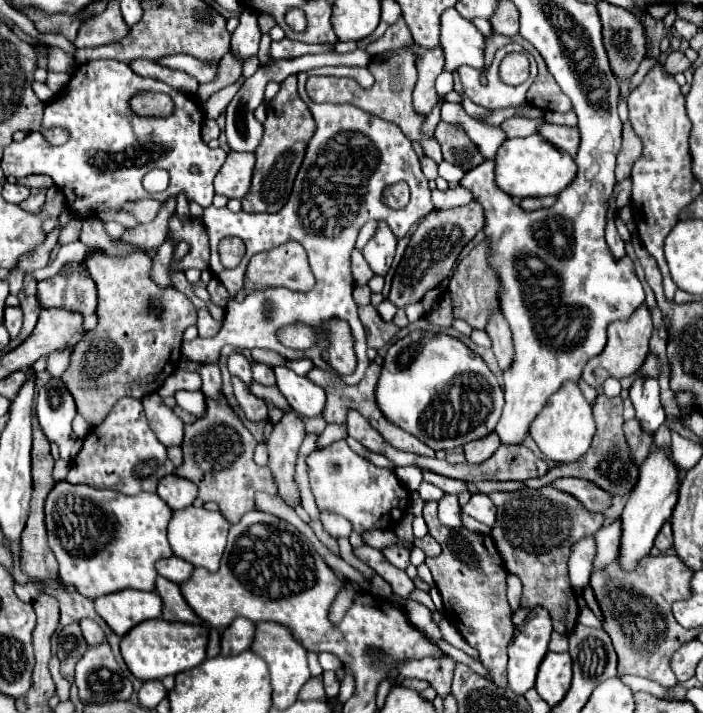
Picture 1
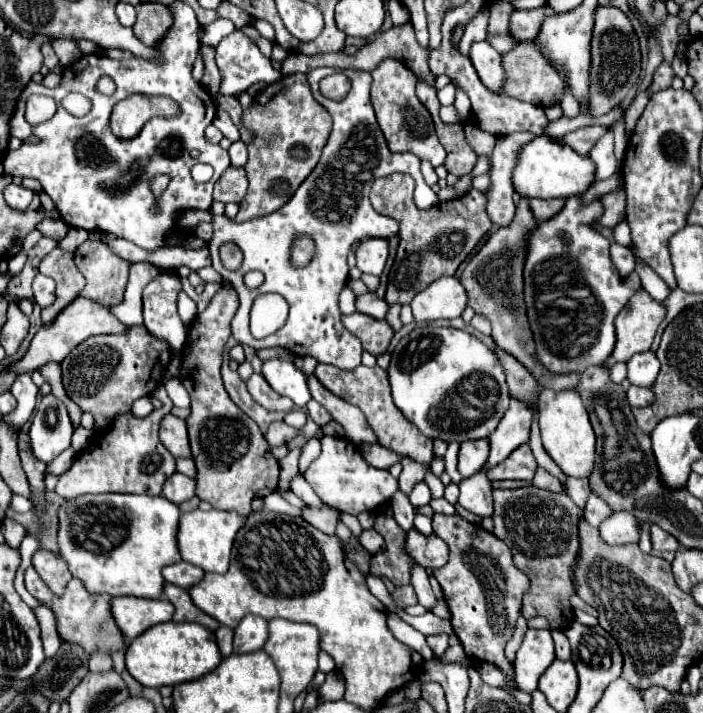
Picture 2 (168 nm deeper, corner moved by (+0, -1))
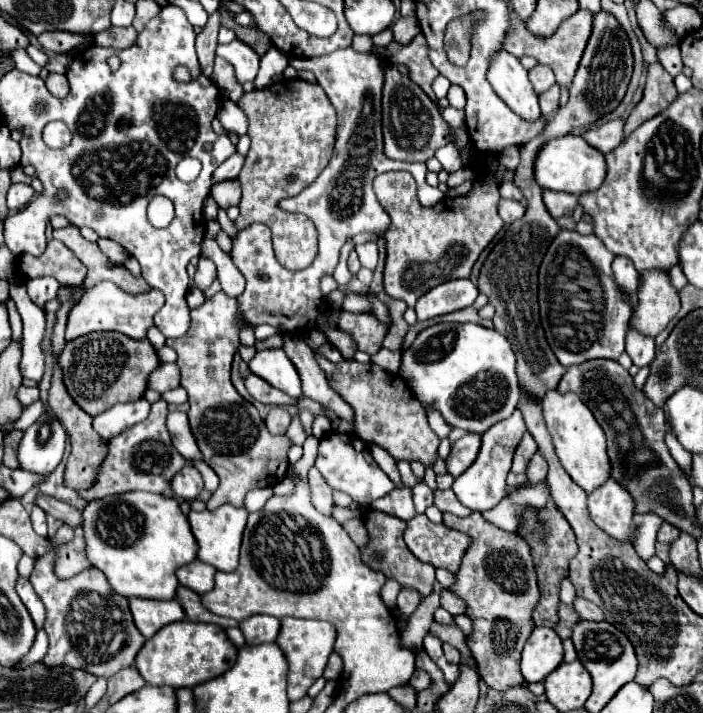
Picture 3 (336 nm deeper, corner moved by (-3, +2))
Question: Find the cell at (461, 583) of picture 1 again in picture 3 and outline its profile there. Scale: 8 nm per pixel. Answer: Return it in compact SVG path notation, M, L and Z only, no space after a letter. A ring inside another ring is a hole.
M476 511L468 517L444 513L444 523L472 535L472 545L462 559L452 591L466 601L466 615L474 623L474 633L468 647L478 663L480 679L498 691L520 687L524 685L520 673L520 653L526 639L534 631L532 611L540 599L532 551L520 535L498 529Z

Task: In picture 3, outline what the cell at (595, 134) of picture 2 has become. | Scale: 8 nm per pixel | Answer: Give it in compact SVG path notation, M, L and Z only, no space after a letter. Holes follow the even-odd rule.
M616 119L616 121L608 121L598 129L590 129L582 135L592 147L596 147L602 153L610 153L612 149L616 149L622 139L624 139L624 121Z

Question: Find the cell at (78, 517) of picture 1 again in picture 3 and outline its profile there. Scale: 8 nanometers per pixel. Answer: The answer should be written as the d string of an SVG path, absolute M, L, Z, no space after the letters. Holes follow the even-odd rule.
M122 493L92 501L84 509L84 535L86 535L86 553L92 567L100 569L116 593L124 597L146 597L146 599L174 599L178 577L176 569L188 565L196 559L198 543L190 531L190 523L180 511L174 497L156 495L156 493Z

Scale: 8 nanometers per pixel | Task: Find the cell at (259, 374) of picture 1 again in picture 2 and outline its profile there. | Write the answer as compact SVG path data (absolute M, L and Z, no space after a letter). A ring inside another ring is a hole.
M253 374L247 382L247 390L251 392L253 400L259 402L263 408L267 410L275 410L275 412L289 412L295 408L295 404L289 400L289 398L283 398L283 396L277 396L269 382L265 382L265 378L261 378L261 374Z

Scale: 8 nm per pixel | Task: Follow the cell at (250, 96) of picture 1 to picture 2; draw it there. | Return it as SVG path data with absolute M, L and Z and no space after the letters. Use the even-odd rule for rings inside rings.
M241 140L233 142L229 146L229 156L231 156L231 166L245 166L245 162L247 162L247 144L243 144Z

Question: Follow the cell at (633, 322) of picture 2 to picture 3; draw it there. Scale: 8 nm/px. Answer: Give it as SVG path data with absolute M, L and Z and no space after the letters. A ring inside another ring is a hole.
M642 271L640 273L640 293L638 309L632 317L634 329L644 335L656 337L680 311L680 297L676 287L672 287L666 271Z

